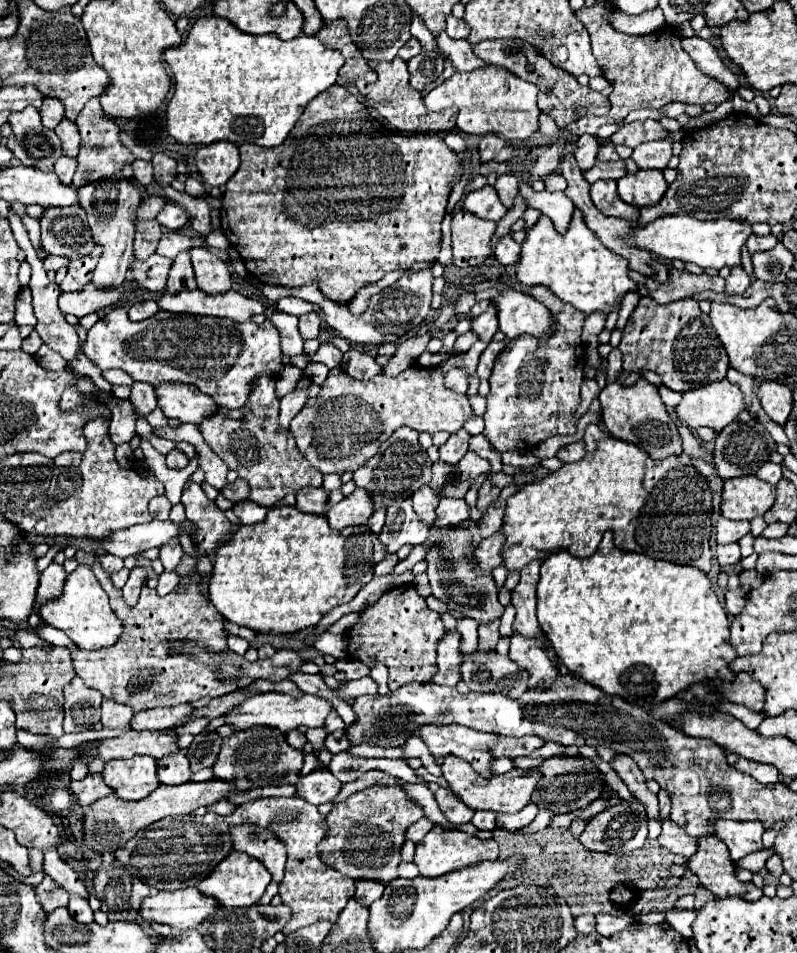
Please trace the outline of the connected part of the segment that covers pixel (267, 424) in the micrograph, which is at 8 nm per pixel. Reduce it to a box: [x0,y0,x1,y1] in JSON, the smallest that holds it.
[198,375,324,507]

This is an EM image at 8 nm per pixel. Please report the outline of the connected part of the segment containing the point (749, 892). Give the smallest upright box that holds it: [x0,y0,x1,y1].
[688,835,764,901]

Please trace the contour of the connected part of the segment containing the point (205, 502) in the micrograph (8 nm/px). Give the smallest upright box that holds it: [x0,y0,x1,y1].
[182,481,232,553]

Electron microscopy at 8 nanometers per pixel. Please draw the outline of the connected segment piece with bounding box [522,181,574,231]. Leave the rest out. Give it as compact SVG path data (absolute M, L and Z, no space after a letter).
M522 181L522 197L526 199L526 205L542 211L542 215L550 217L558 231L566 231L570 223L570 215L574 211L574 203L564 193L534 193L528 181Z

